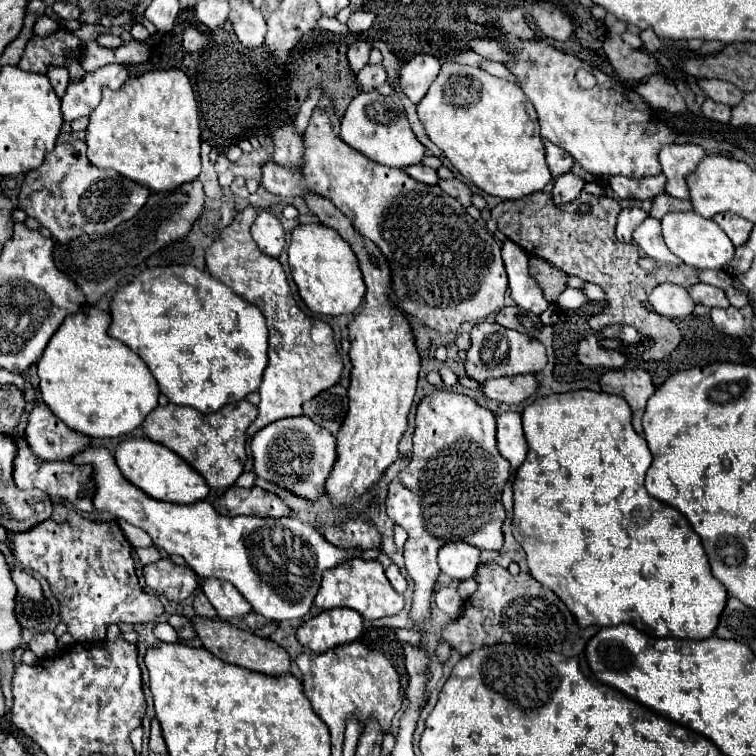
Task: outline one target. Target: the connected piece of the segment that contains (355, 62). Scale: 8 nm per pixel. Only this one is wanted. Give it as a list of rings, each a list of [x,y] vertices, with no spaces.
[[[355,42],[355,44],[349,48],[347,60],[349,60],[349,66],[353,68],[355,74],[369,62],[369,52],[371,52],[371,46],[369,46],[367,42]]]

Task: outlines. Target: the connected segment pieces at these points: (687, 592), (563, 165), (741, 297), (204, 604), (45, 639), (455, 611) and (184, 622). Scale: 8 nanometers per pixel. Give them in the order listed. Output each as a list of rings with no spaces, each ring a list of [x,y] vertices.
[[[593,390],[549,394],[525,406],[521,422],[529,452],[513,482],[513,536],[527,554],[531,576],[551,588],[581,626],[625,622],[653,636],[689,640],[711,636],[727,592],[711,574],[701,538],[689,520],[647,494],[643,480],[651,452],[631,426],[629,404],[621,396]]]
[[[543,140],[543,142],[545,142],[545,150],[547,150],[547,164],[549,164],[551,176],[557,178],[557,176],[561,176],[565,172],[571,172],[573,158],[565,150],[557,148],[553,142],[549,142],[549,140]]]
[[[731,286],[731,288],[725,290],[725,294],[727,294],[731,306],[735,306],[735,308],[743,308],[743,306],[749,304],[747,294],[745,294],[745,290],[741,290],[741,288],[733,288],[733,286]]]
[[[197,592],[197,594],[195,594],[193,606],[195,606],[195,612],[197,612],[199,616],[205,616],[205,618],[215,618],[215,616],[217,616],[215,608],[211,606],[211,602],[207,600],[207,596],[205,596],[203,592]]]
[[[53,632],[37,634],[37,636],[31,640],[29,648],[35,652],[35,656],[37,656],[39,660],[45,660],[47,656],[53,656],[53,654],[57,654],[57,652],[61,650]]]
[[[441,588],[435,594],[435,604],[439,610],[443,610],[451,620],[457,620],[457,616],[461,616],[461,608],[463,608],[463,600],[457,594],[455,588]]]
[[[174,614],[168,619],[168,623],[178,630],[181,641],[187,642],[196,636],[192,623],[182,615]]]

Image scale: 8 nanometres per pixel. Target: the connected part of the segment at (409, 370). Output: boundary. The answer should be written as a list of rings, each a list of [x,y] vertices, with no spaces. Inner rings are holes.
[[[315,192],[303,194],[309,210],[321,220],[321,224],[337,230],[351,246],[359,260],[363,280],[367,284],[365,310],[349,322],[351,338],[351,384],[347,390],[349,410],[345,422],[337,432],[337,460],[327,476],[325,494],[333,506],[349,506],[369,492],[385,470],[399,458],[399,440],[405,432],[405,422],[415,396],[419,354],[413,342],[411,326],[407,318],[393,306],[391,300],[391,272],[385,256],[371,242],[361,238],[347,216],[343,216],[333,202]]]

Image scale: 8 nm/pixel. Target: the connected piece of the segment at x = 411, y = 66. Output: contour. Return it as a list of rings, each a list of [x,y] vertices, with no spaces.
[[[429,54],[415,56],[401,68],[401,88],[411,102],[417,104],[425,96],[425,92],[439,74],[439,68],[439,60]]]

